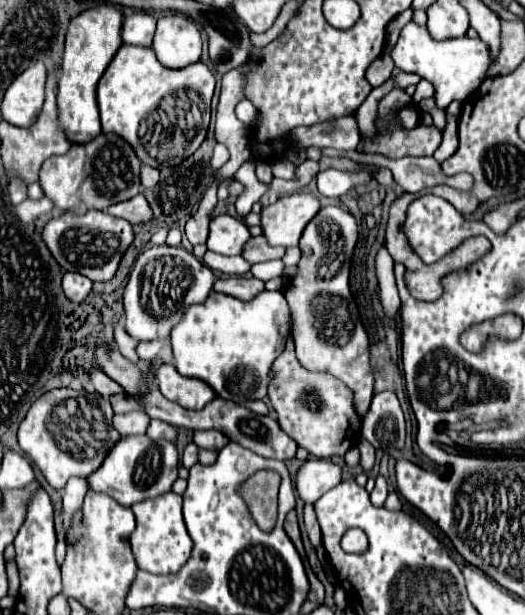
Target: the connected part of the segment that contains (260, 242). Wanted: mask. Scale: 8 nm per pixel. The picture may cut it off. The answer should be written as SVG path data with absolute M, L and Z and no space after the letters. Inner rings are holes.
M263 236L249 238L249 242L243 246L243 252L241 252L241 256L249 264L277 260L277 258L283 258L283 254L285 254L285 248L281 248L281 246L269 246Z

